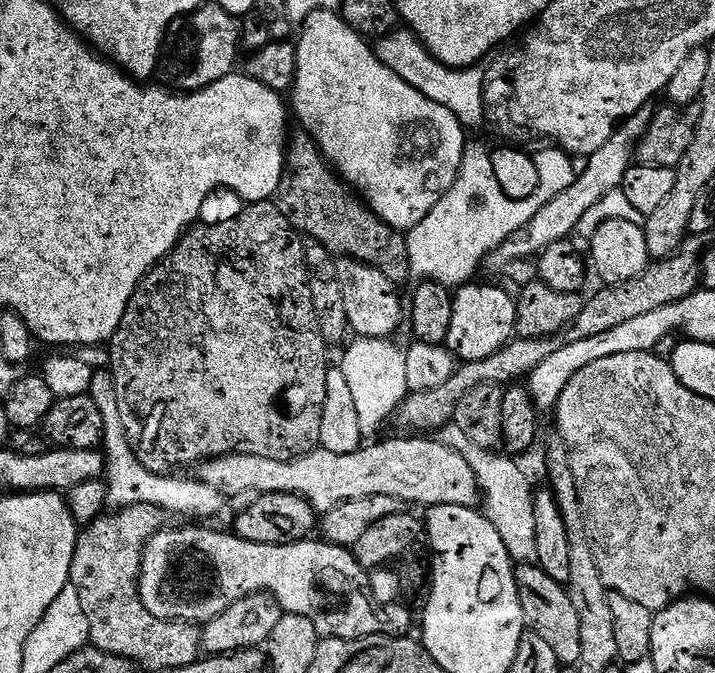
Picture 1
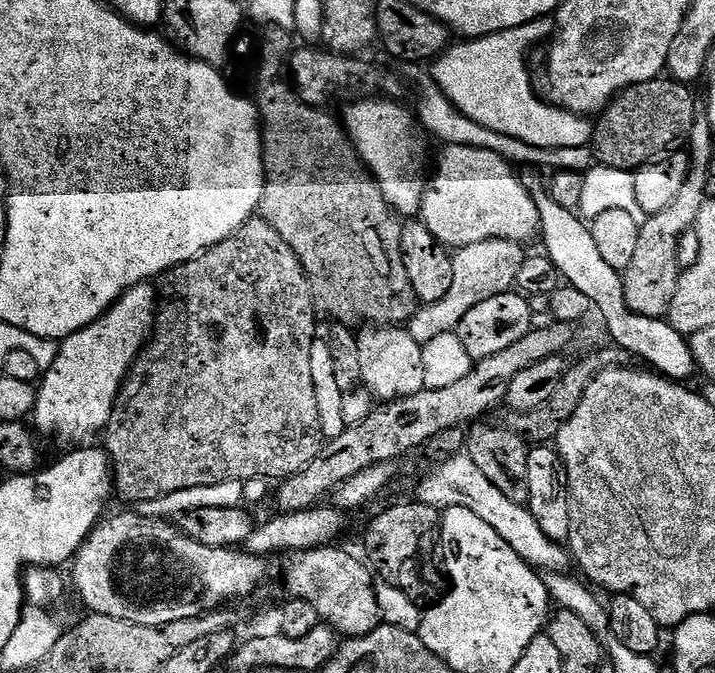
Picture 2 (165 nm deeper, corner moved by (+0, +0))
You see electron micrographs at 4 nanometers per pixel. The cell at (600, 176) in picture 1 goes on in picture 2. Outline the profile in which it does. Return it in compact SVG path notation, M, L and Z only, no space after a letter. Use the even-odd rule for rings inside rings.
M498 239L486 242L474 242L474 246L455 249L452 261L454 262L454 283L450 291L438 302L417 307L416 313L408 321L408 333L421 344L428 344L430 338L438 338L438 334L455 332L456 327L474 310L474 306L486 302L486 298L494 298L498 294L509 292L515 287L519 267L525 260L527 253L522 250L519 241Z

